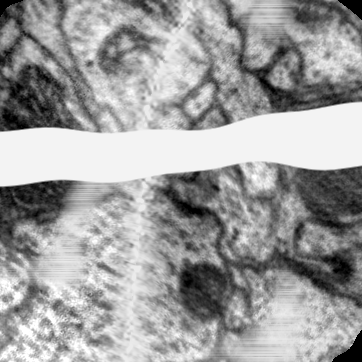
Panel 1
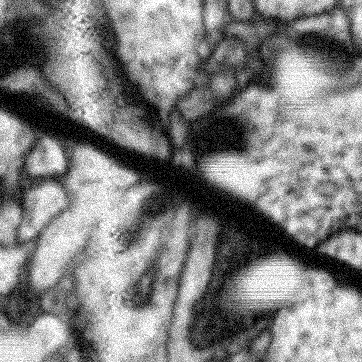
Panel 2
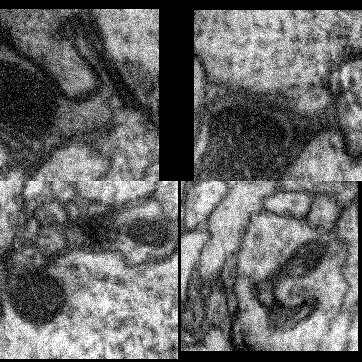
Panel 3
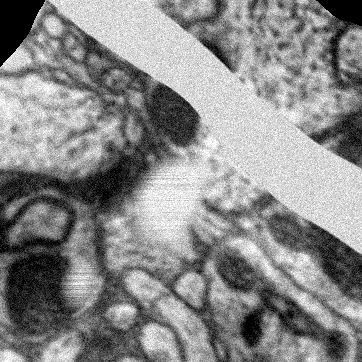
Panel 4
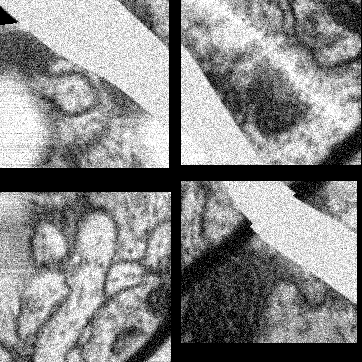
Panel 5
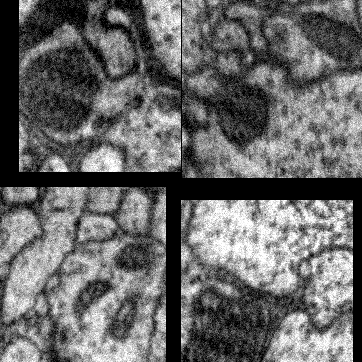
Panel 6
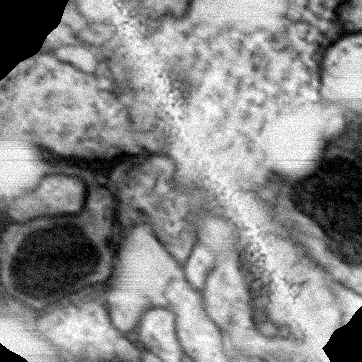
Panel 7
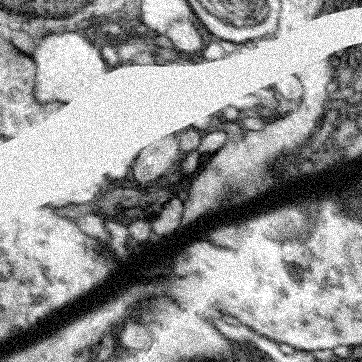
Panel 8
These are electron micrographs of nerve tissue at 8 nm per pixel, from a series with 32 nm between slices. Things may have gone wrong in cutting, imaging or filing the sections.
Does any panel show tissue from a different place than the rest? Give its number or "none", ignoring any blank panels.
8

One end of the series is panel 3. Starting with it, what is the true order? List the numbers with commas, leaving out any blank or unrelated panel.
3, 1, 7, 2, 6, 5, 4

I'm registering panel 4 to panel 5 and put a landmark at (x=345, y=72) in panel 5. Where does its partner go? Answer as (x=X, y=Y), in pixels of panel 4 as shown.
(x=226, y=2)

